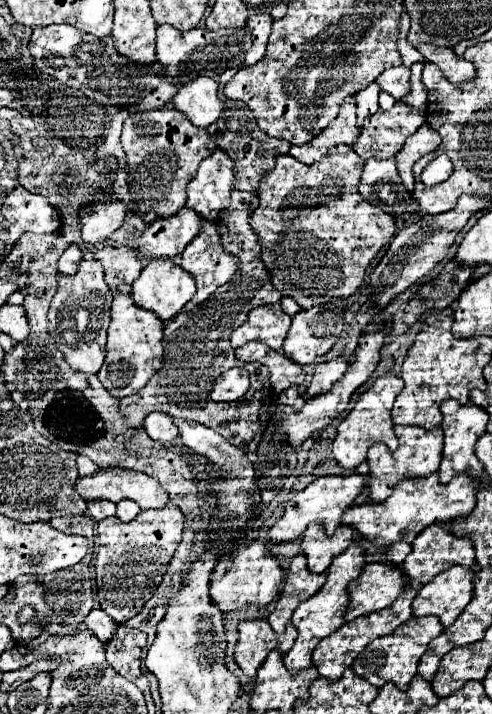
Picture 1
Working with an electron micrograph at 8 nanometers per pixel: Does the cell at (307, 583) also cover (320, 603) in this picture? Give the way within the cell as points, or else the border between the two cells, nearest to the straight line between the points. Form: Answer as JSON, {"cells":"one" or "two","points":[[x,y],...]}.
{"cells":"two","points":[[291,622],[296,607],[302,601],[313,597],[326,584],[327,572]]}

